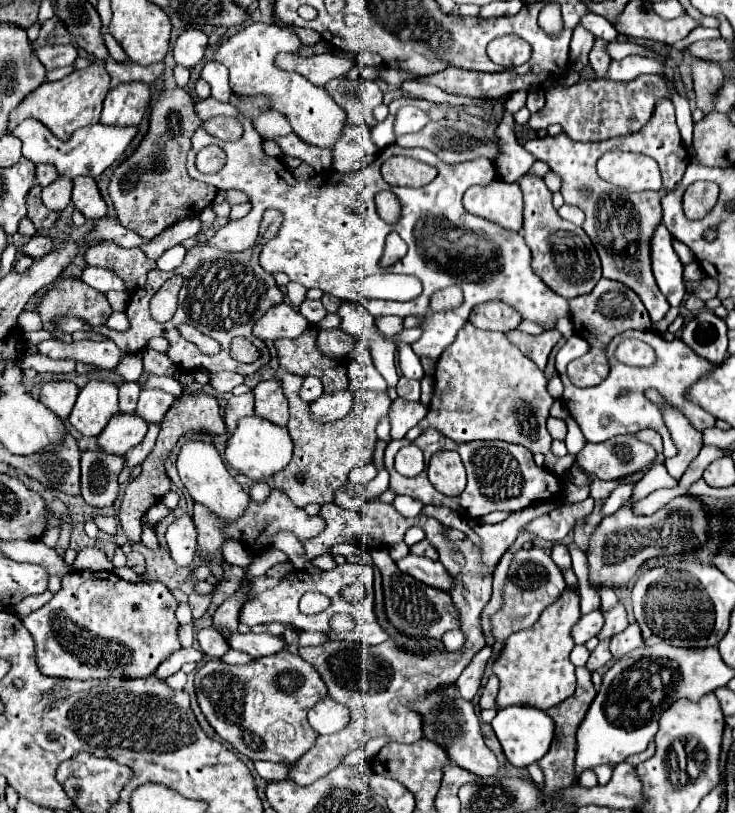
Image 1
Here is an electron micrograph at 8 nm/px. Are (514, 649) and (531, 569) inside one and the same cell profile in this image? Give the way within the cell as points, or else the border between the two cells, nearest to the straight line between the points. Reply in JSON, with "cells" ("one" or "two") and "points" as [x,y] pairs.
{"cells":"two","points":[[506,641],[515,632],[526,630],[537,622],[541,612],[546,610],[547,606],[556,602],[568,585]]}

